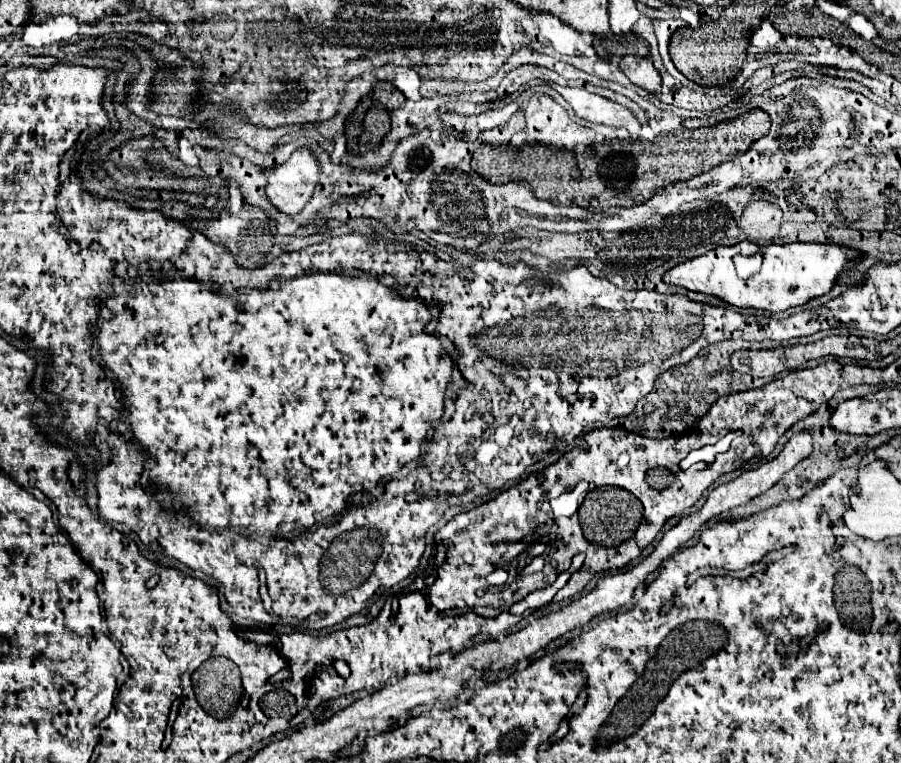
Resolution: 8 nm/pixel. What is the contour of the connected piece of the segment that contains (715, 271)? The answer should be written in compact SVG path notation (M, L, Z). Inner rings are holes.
M741 241L731 247L717 247L711 253L675 265L663 275L663 281L669 285L679 285L691 291L721 297L737 307L783 311L813 297L825 295L839 273L847 267L847 261L857 259L859 255L861 253L853 249L837 245L791 243L761 247L751 241ZM737 255L741 257L735 262Z

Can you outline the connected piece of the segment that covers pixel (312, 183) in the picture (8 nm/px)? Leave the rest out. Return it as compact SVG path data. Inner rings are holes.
M299 147L283 165L269 173L267 195L279 211L297 215L313 197L319 177L321 167L317 157L307 147Z

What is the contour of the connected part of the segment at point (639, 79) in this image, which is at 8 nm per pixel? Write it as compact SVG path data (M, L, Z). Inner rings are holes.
M625 55L621 57L621 71L639 87L657 93L661 89L661 77L659 71L653 67L651 57L639 57L639 55Z

